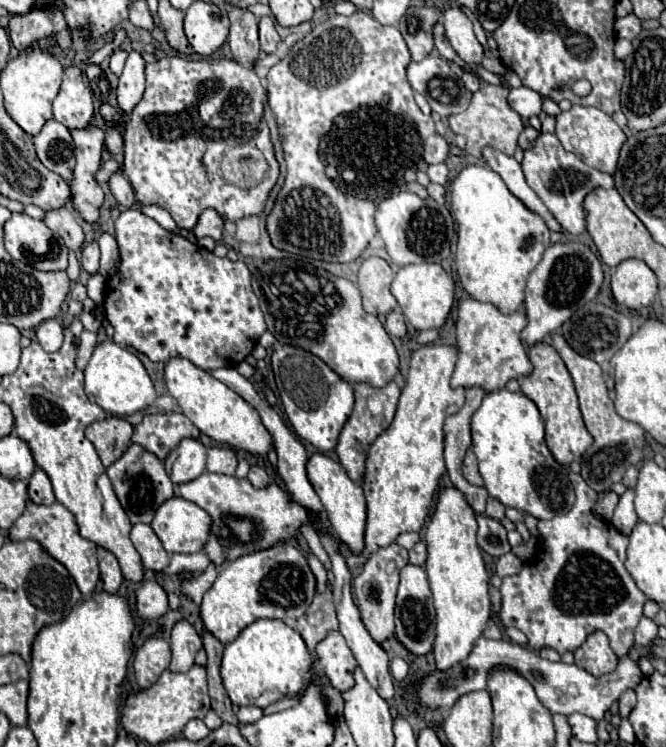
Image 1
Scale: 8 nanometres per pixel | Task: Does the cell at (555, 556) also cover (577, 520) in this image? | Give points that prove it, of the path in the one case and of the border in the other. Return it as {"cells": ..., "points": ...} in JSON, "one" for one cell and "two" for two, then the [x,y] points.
{"cells":"one","points":[[562,537]]}

